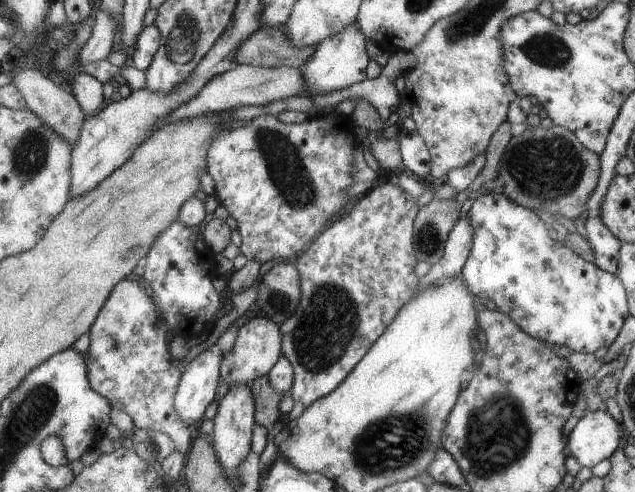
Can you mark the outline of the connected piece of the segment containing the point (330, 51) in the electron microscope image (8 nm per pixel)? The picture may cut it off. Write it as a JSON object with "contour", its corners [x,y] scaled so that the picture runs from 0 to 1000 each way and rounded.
{"contour":[[[554,47],[550,55],[539,59],[531,71],[523,71],[512,85],[501,87],[494,96],[490,116],[472,136],[466,138],[474,150],[477,193],[482,199],[491,205],[494,197],[534,185],[578,161],[575,138],[581,120],[575,104],[575,77],[562,55],[561,47]]]}

